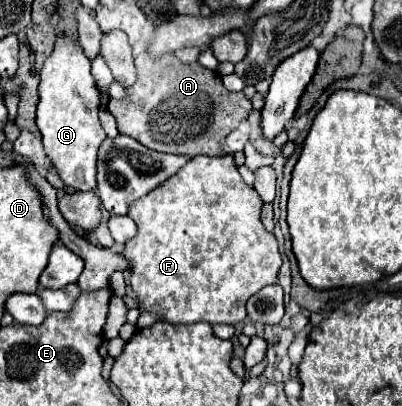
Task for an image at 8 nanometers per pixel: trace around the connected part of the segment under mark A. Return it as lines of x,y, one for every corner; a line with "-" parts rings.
147,53
135,57
137,81
127,87
125,99
111,99
107,109
117,119
117,129
123,135
129,135
143,143
149,149
177,155
219,155
219,143
225,139
251,111
251,101
243,93
231,93
223,87
221,77
215,71
201,67
199,63
183,63
173,53
163,55
161,59
151,59

